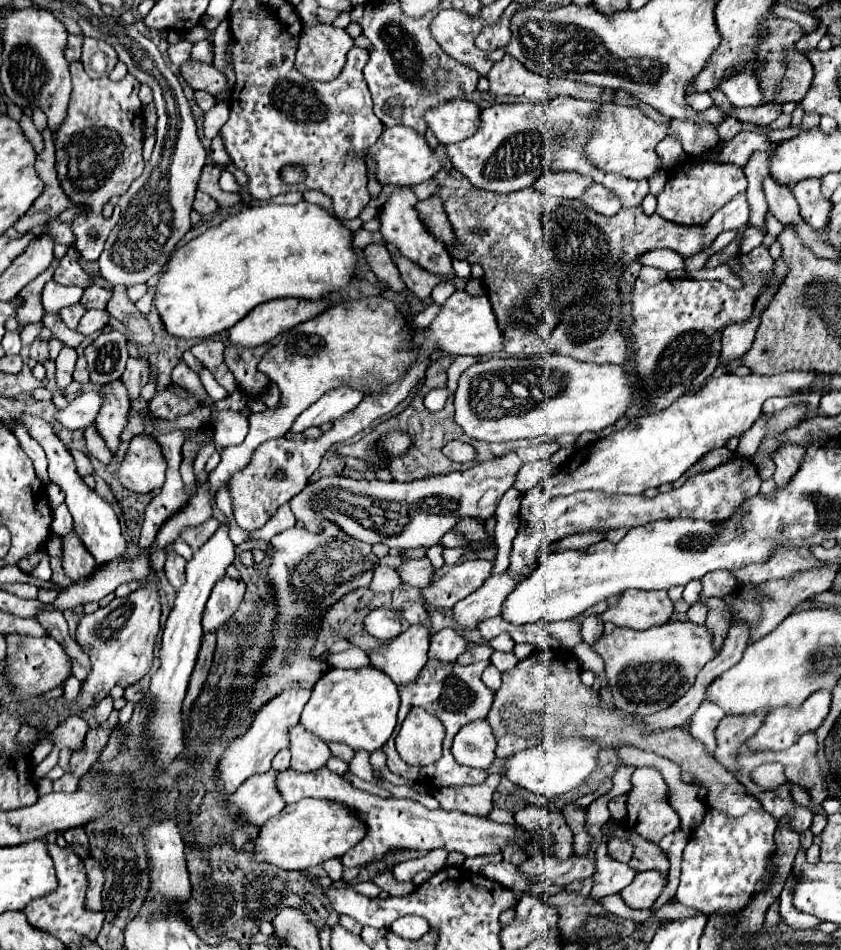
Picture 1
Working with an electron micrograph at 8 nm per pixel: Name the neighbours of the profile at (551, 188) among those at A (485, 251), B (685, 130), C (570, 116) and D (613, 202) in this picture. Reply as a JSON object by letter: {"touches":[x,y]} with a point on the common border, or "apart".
{"A":{"touches":[553,195]},"B":"apart","C":{"touches":[563,171]},"D":{"touches":[586,190]}}

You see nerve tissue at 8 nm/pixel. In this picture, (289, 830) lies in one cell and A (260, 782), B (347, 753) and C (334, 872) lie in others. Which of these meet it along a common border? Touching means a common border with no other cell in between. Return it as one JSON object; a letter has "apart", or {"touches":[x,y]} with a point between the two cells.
{"A":{"touches":[274,816]},"B":"apart","C":{"touches":[329,859]}}

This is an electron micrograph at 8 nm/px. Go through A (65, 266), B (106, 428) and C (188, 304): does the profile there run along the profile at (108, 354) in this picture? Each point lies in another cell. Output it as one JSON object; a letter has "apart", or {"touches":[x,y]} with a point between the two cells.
{"A":"apart","B":{"touches":[111,382]},"C":"apart"}

